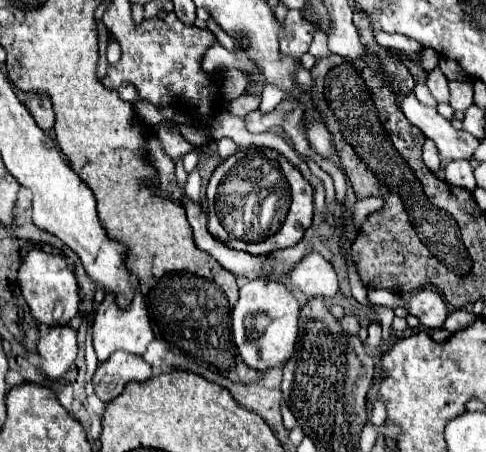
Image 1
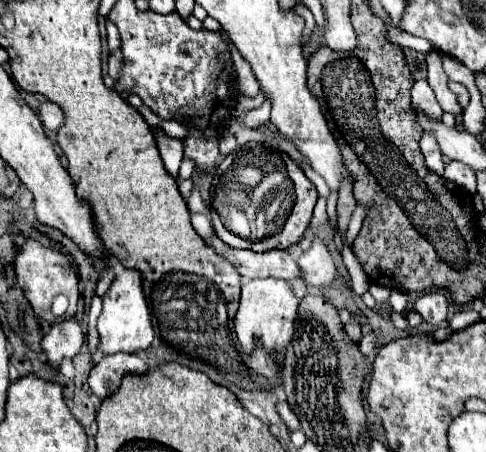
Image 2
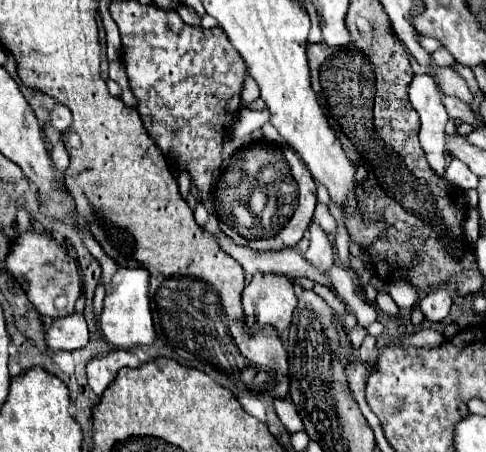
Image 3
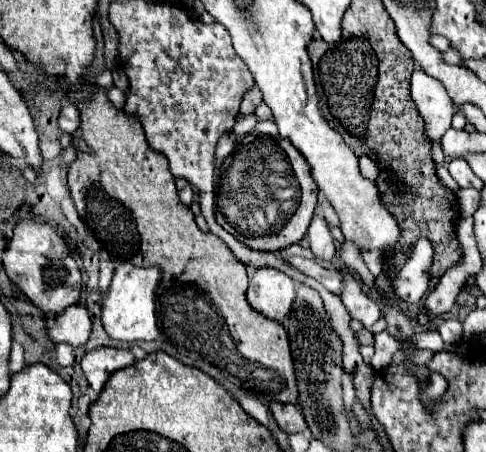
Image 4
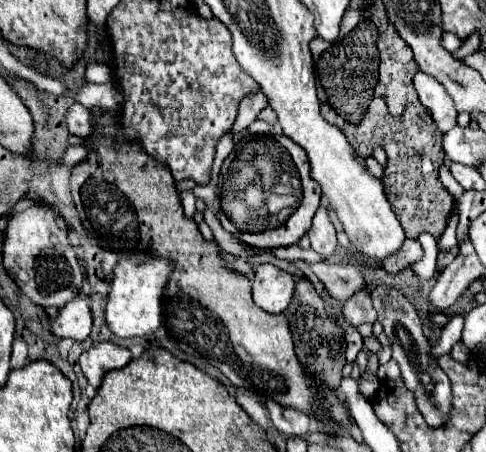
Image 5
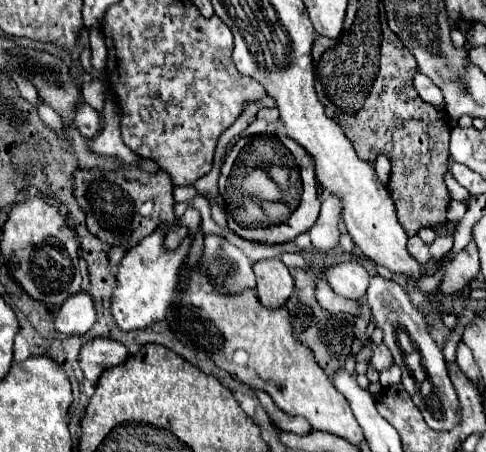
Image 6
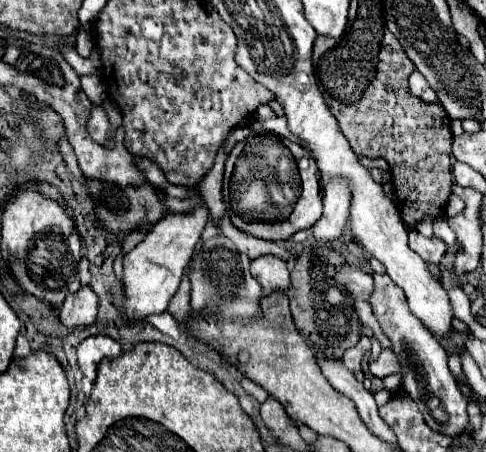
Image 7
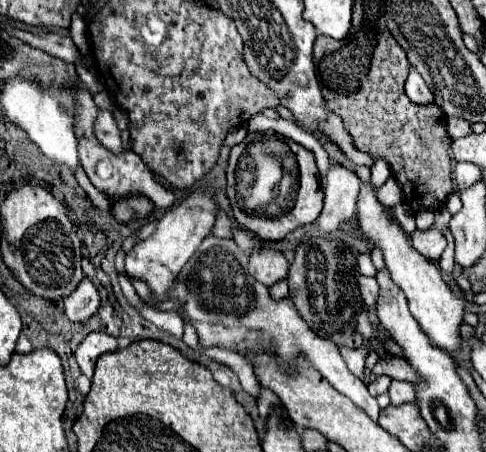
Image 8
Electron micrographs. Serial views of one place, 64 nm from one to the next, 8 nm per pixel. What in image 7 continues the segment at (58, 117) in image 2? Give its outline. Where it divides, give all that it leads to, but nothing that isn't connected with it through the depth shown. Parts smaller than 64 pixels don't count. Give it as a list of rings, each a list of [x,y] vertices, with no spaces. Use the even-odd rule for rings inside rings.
[[[92,106],[90,116],[86,120],[86,130],[98,144],[104,144],[108,140],[108,118],[102,110],[102,106]]]

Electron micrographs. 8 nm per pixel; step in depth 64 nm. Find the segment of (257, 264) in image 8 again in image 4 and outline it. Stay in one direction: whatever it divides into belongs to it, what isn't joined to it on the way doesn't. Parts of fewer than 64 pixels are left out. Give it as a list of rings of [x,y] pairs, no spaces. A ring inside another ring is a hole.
[[[258,268],[246,290],[248,304],[268,320],[284,322],[294,302],[294,282],[276,268]]]

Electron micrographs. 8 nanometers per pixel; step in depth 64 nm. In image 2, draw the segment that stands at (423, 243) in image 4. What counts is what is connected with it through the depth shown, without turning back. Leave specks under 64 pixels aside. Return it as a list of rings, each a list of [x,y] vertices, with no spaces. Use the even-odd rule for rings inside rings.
[[[392,292],[392,296],[390,296],[390,304],[392,304],[392,308],[396,310],[396,312],[400,312],[400,314],[406,314],[408,312],[408,294],[406,292]]]

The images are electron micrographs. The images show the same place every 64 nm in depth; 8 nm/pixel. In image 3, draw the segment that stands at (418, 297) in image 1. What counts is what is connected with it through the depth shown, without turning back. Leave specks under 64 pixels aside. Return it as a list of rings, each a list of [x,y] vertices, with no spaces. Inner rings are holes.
[[[446,288],[432,290],[428,296],[424,296],[418,302],[418,308],[422,310],[424,318],[430,322],[442,322],[448,316],[450,306],[452,306],[452,300],[450,300],[450,292]]]

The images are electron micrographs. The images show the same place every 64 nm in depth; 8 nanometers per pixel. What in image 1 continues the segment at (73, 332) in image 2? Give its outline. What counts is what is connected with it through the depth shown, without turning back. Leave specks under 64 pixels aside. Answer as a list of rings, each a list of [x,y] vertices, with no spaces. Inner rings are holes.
[[[70,326],[50,328],[50,332],[38,340],[40,372],[48,380],[60,380],[64,372],[76,360],[76,330]]]

